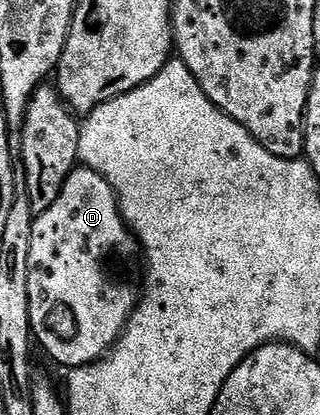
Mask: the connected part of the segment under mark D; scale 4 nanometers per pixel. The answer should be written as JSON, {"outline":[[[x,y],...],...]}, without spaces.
{"outline":[[[80,165],[53,208],[35,216],[33,241],[29,248],[29,312],[34,337],[55,362],[66,368],[98,362],[127,326],[141,297],[141,247],[119,212],[115,190],[89,167]]]}

